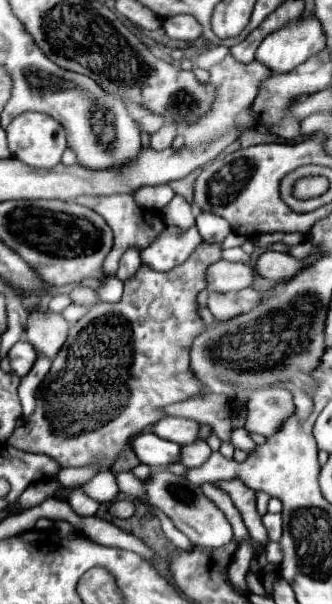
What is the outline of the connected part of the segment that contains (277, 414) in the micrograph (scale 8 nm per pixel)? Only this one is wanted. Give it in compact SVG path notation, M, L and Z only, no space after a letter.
M261 389L255 391L247 403L247 423L249 433L261 433L265 437L275 435L279 427L295 413L293 393L287 389Z

